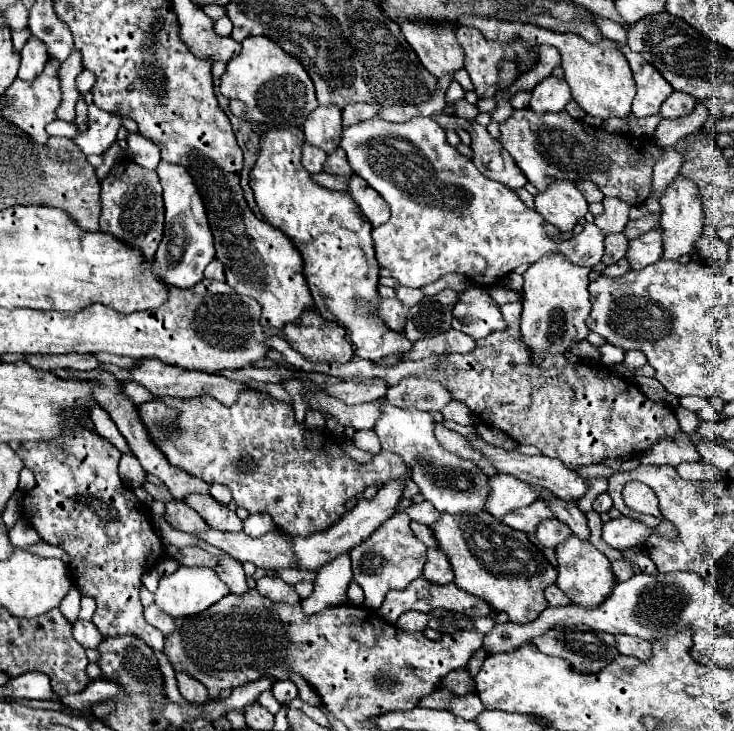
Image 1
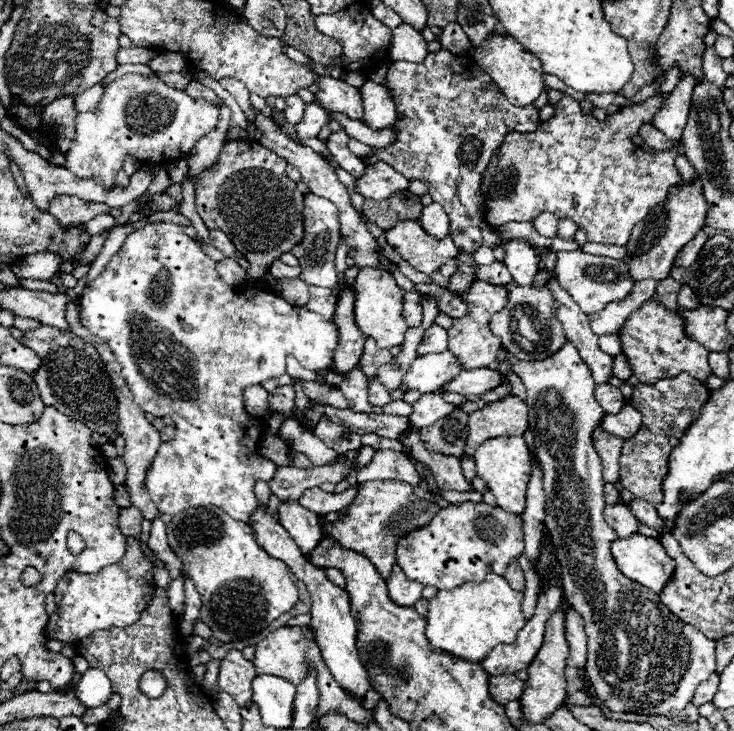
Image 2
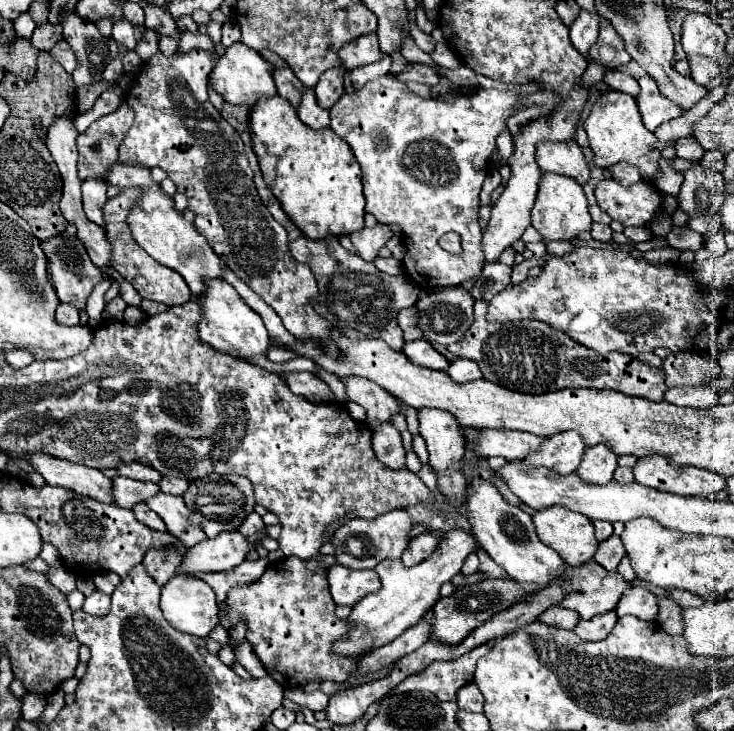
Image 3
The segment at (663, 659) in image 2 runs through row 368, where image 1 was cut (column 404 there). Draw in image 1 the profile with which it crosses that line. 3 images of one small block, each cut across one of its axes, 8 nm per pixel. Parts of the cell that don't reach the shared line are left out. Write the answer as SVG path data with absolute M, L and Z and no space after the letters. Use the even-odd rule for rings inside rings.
M396 512L388 518L366 542L350 552L354 580L364 590L364 608L378 610L386 592L404 590L412 580L422 576L426 564L426 544L422 544L410 530L410 518L406 512Z

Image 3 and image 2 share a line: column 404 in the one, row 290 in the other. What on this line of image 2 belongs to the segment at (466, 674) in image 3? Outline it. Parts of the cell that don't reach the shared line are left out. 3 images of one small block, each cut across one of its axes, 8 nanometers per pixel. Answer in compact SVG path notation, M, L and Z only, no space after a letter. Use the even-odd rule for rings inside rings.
M682 284L680 292L678 292L678 304L680 304L680 308L698 308L696 294L692 292L692 288L688 284Z

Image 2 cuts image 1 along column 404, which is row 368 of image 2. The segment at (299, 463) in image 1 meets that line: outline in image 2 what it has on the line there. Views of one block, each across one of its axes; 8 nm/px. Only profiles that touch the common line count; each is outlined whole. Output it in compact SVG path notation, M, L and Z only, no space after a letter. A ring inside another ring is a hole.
M478 280L464 294L464 302L468 304L468 316L454 318L454 326L448 330L448 350L454 356L458 356L460 364L466 370L482 368L496 360L498 350L502 348L502 342L498 336L492 334L492 330L488 328L488 322L490 322L492 314L500 312L506 306L506 296L508 296L508 290L504 286L498 288L496 284L486 284L486 282L478 282Z

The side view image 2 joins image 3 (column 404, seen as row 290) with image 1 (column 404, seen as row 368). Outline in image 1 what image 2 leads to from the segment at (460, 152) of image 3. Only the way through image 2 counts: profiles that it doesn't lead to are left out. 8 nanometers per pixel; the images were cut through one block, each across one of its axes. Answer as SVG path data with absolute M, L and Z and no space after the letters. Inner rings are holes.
M376 116L376 118L368 120L368 122L358 122L358 124L350 126L350 128L344 128L342 140L340 140L340 148L344 148L344 152L346 152L346 156L348 156L348 162L350 162L352 170L354 170L354 174L362 176L362 178L388 202L388 206L390 206L390 210L392 210L390 220L388 220L384 226L378 226L378 228L372 230L372 238L374 238L374 246L376 246L376 260L378 260L378 264L384 266L384 268L388 268L388 270L392 272L392 276L394 276L400 284L404 284L404 286L422 288L422 286L426 286L426 284L430 284L430 282L436 282L440 276L444 276L444 274L448 274L448 272L464 274L464 276L470 278L476 286L494 286L494 284L498 284L506 274L510 274L514 268L518 268L520 264L534 264L534 262L538 262L542 256L552 254L552 252L562 254L566 260L570 260L570 262L576 264L576 266L594 266L594 264L600 262L600 258L602 258L602 254L604 254L604 236L602 236L602 232L598 230L596 224L584 224L582 232L580 232L580 234L574 234L574 236L568 238L568 240L552 240L552 238L548 238L548 234L546 234L546 230L544 230L544 218L542 218L536 210L528 208L510 188L502 186L500 182L494 182L494 180L486 178L486 176L472 164L470 158L462 156L456 148L452 148L452 146L448 144L448 140L446 140L444 130L442 130L440 124L434 122L432 118L420 118L420 116L418 116L418 118L412 118L412 120L400 122L400 124L392 124L392 122L382 122L382 118ZM396 298L394 300L380 300L378 316L388 324L388 328L402 332L406 314L408 314L408 308L404 308L400 300L396 300Z

